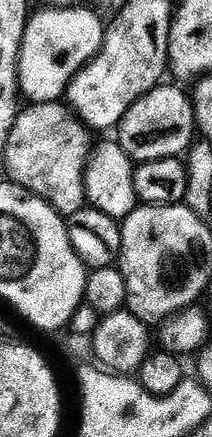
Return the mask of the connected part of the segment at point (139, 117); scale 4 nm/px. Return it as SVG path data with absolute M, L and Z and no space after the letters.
M166 86L154 87L135 101L116 127L116 142L135 164L185 156L195 142L196 124L191 96L187 92L185 95L178 87Z

